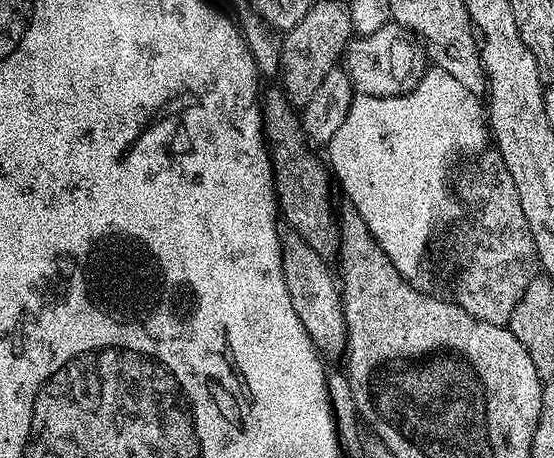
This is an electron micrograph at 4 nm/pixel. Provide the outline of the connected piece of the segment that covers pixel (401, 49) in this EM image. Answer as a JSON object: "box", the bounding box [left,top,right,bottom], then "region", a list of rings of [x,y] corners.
{"box":[343,21,429,98],"region":[[[389,21],[377,32],[360,35],[348,43],[344,51],[343,68],[347,71],[352,89],[356,93],[388,98],[412,91],[429,68],[429,59],[415,35],[404,26]]]}

